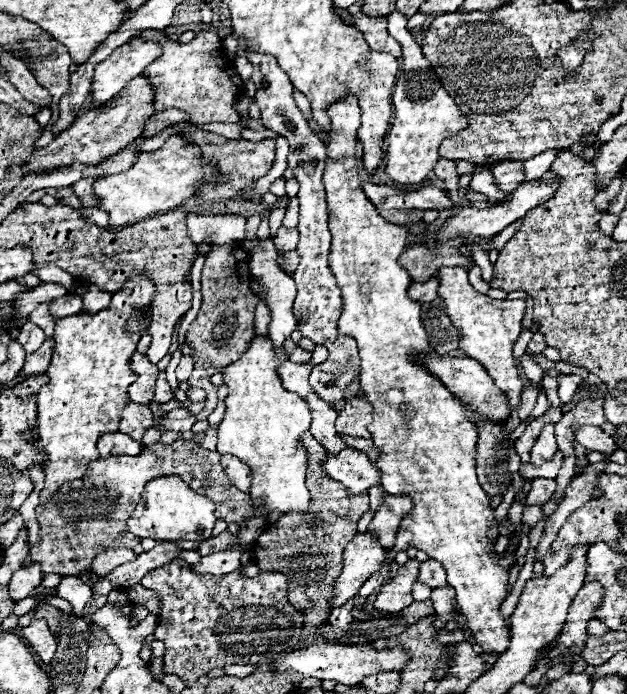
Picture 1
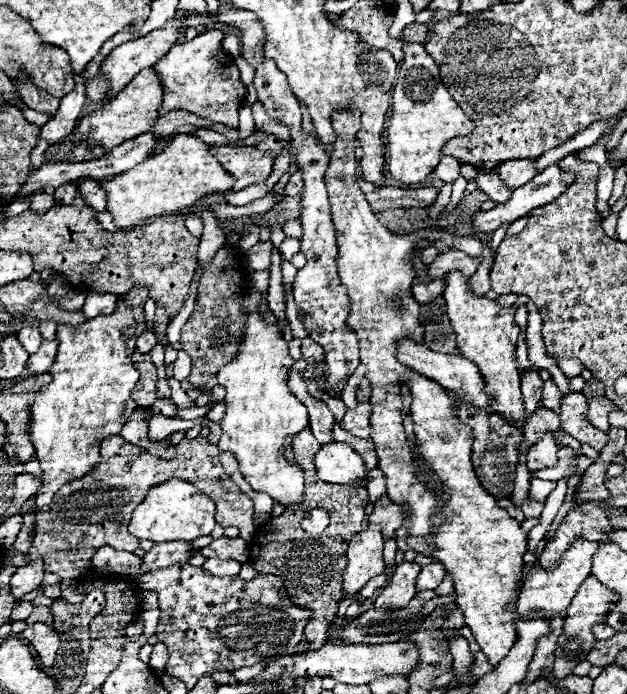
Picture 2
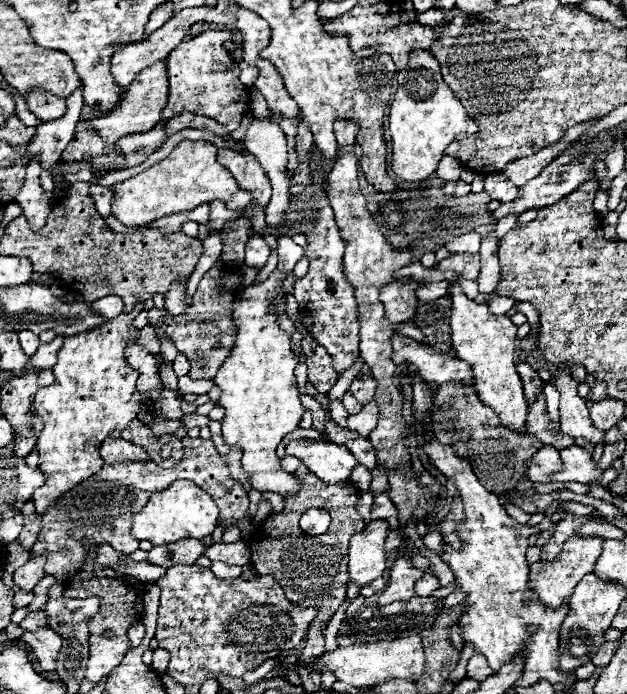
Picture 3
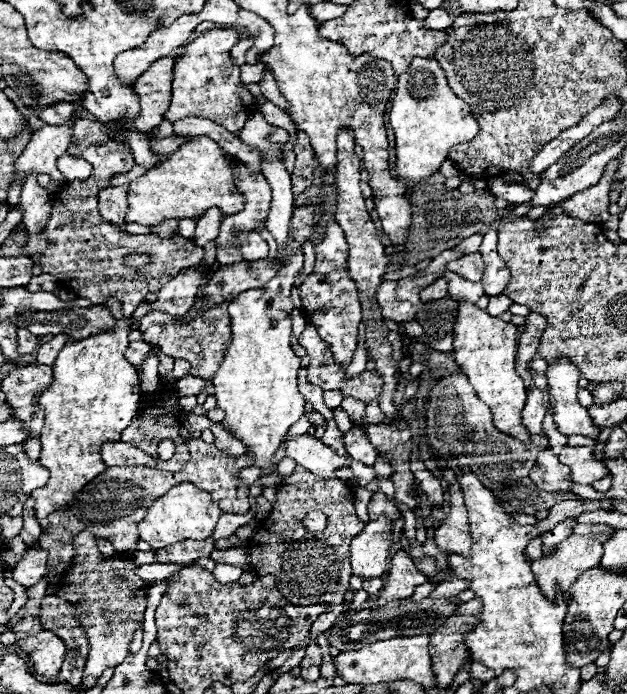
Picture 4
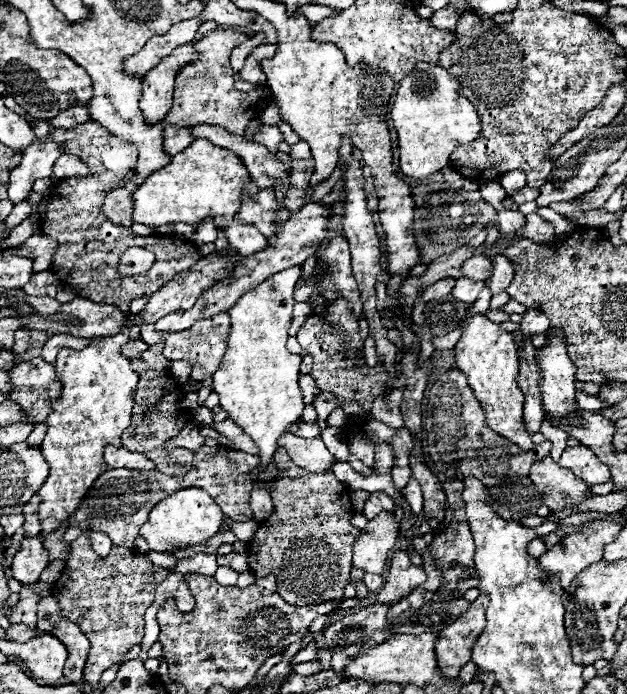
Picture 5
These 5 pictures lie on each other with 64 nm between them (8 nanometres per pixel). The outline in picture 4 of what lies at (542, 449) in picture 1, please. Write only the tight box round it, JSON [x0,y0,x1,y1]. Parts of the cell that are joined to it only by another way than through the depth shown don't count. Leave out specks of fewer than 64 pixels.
[530,448,572,492]

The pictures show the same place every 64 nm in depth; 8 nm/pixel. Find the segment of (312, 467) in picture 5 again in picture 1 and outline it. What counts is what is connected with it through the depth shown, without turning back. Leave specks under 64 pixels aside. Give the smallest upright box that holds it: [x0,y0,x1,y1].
[324,450,382,494]

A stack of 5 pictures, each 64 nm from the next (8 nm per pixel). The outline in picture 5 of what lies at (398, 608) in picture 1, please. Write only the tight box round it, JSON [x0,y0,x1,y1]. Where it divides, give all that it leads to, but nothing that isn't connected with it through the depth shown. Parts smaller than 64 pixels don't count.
[376,550,426,604]

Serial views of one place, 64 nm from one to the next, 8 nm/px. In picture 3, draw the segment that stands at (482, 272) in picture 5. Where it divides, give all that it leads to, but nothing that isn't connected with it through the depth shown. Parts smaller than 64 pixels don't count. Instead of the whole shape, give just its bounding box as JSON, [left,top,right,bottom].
[436,254,480,280]

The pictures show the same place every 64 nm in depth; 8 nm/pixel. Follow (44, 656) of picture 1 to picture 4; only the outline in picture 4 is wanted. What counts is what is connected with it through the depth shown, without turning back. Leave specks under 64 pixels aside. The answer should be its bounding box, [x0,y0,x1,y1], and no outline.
[17,630,66,678]

